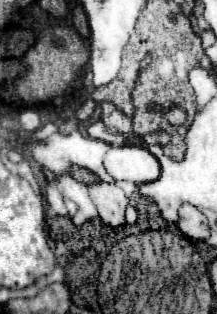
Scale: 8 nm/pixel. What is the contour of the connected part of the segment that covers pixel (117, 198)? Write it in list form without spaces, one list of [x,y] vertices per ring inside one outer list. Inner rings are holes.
[[[98,182],[98,184],[88,186],[88,192],[90,192],[90,198],[106,226],[118,228],[118,226],[126,224],[124,212],[128,206],[128,198],[116,184]]]

